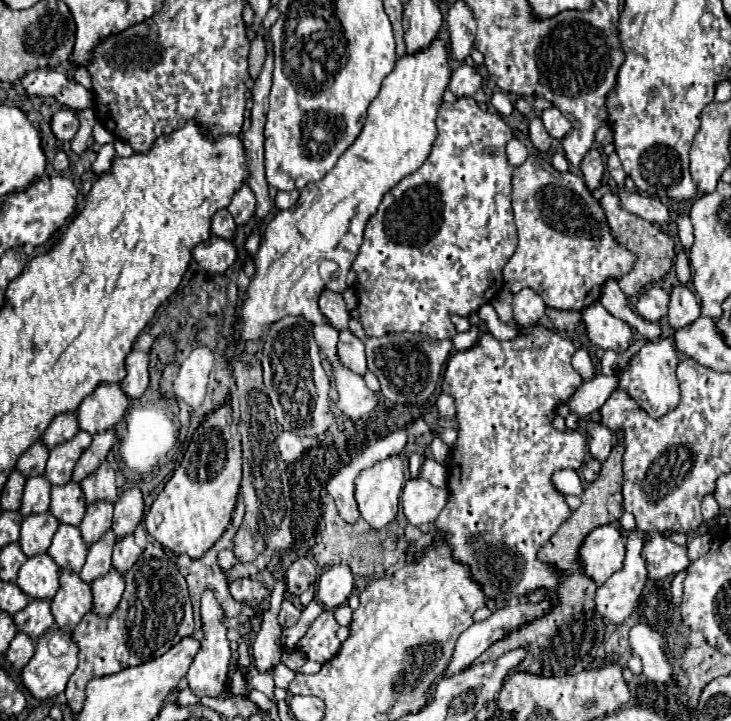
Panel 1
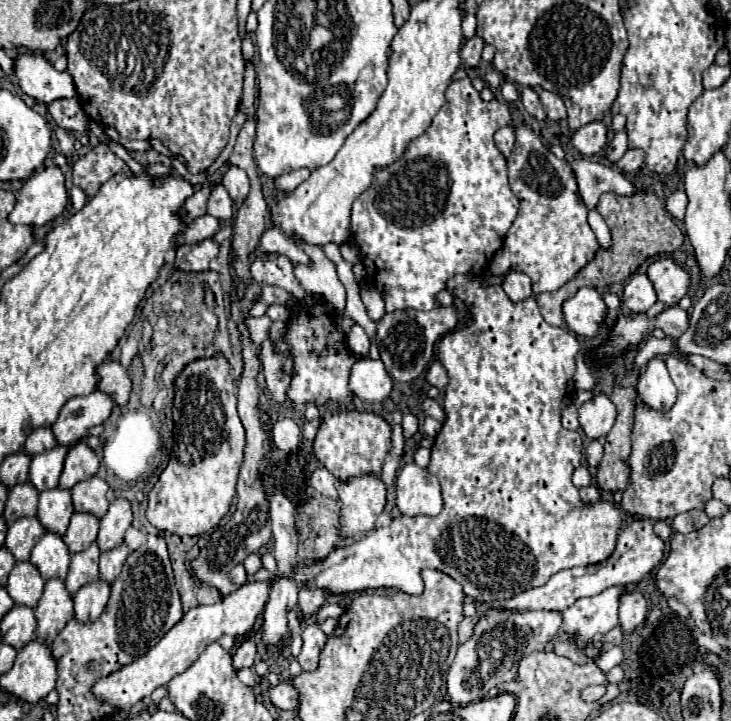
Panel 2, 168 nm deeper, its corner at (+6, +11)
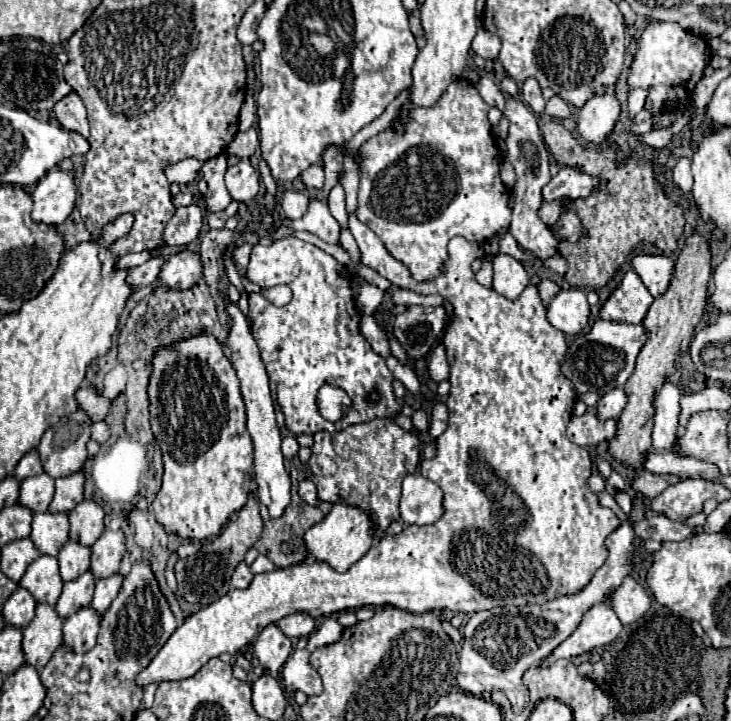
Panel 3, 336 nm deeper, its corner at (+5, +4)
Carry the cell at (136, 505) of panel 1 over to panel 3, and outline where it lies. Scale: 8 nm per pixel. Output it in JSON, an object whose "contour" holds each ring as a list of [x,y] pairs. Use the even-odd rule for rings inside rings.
{"contour":[[[105,529],[91,547],[91,573],[95,577],[109,577],[117,573],[125,551],[125,533],[121,529]]]}

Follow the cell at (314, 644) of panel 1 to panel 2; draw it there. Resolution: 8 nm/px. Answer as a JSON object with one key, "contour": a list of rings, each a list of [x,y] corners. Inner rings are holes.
{"contour":[[[326,602],[322,608],[320,608],[320,612],[316,612],[316,624],[320,624],[320,622],[324,622],[326,618],[340,618],[342,616],[342,612],[344,612],[344,608],[340,606],[340,604],[330,604],[330,602]]]}

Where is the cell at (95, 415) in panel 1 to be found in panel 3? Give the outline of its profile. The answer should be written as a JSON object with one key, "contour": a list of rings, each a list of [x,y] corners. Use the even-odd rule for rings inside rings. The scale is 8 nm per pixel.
{"contour":[[[77,409],[45,431],[37,447],[45,473],[57,479],[83,467],[87,459],[87,441],[91,439],[91,425],[93,421],[89,415]]]}

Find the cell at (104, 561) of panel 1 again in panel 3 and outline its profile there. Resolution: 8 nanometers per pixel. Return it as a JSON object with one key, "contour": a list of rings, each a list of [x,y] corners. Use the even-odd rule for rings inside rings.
{"contour":[[[85,571],[81,577],[77,577],[73,581],[67,581],[63,585],[63,593],[61,593],[61,597],[59,597],[57,605],[55,605],[57,613],[63,619],[67,619],[77,609],[91,603],[93,591],[95,591],[95,575],[91,571]]]}

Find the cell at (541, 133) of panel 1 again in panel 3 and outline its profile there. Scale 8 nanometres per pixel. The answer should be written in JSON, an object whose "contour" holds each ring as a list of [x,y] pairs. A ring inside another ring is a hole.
{"contour":[[[527,79],[527,81],[523,83],[521,95],[523,95],[523,101],[525,101],[535,113],[543,113],[543,109],[545,109],[545,99],[541,97],[541,87],[539,87],[539,83],[537,83],[535,79]]]}

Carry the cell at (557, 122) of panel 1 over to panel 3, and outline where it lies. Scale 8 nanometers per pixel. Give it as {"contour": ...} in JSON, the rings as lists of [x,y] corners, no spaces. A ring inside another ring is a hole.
{"contour":[[[555,95],[555,97],[551,97],[551,99],[547,101],[545,113],[547,113],[549,117],[557,119],[557,121],[563,121],[563,119],[567,119],[567,117],[571,115],[571,107],[569,107],[561,97]]]}

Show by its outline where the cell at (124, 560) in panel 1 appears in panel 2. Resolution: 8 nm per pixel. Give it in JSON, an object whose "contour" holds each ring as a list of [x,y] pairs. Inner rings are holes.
{"contour":[[[122,544],[114,550],[102,552],[100,554],[100,580],[112,584],[120,576],[120,570],[122,570],[122,564],[124,564],[126,556],[128,556],[126,544]]]}

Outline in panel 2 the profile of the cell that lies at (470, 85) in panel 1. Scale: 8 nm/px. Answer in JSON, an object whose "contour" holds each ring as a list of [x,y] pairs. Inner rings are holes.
{"contour":[[[474,36],[474,38],[466,40],[464,46],[462,46],[462,52],[460,52],[464,64],[466,66],[478,66],[482,50],[484,50],[484,40],[480,36]]]}

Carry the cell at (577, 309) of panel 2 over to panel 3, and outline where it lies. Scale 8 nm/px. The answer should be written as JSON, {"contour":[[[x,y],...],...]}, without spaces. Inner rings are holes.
{"contour":[[[561,289],[547,309],[547,319],[565,335],[581,335],[589,323],[589,303],[581,289]]]}

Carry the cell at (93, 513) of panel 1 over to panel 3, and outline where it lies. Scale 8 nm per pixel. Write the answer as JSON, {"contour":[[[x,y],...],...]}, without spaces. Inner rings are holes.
{"contour":[[[67,541],[59,555],[59,571],[61,571],[61,579],[63,581],[71,581],[77,579],[83,571],[89,569],[89,561],[91,561],[91,549],[85,547],[83,543],[77,541]]]}

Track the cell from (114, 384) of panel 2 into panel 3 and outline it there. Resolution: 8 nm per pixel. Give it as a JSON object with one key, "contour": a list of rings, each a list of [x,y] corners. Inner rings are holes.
{"contour":[[[83,385],[83,387],[77,391],[75,397],[77,397],[77,401],[79,401],[79,407],[81,407],[83,411],[87,411],[93,421],[103,421],[103,419],[111,413],[113,403],[111,403],[109,399],[105,399],[95,387]]]}

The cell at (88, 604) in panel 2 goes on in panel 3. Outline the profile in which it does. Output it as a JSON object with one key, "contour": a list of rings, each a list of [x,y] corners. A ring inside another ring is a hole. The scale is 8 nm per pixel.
{"contour":[[[81,607],[77,613],[65,619],[63,641],[71,645],[71,649],[77,653],[89,651],[95,645],[99,625],[101,625],[101,615],[97,615],[93,607]]]}

